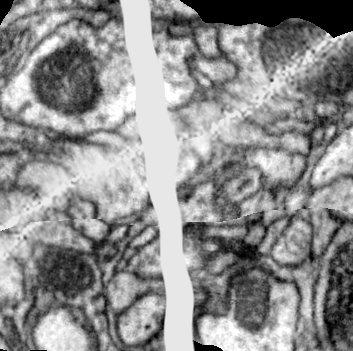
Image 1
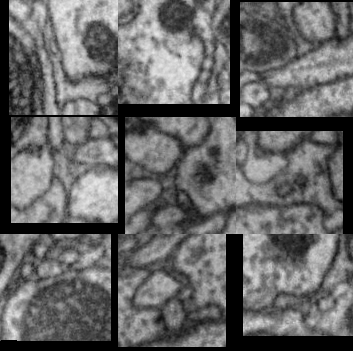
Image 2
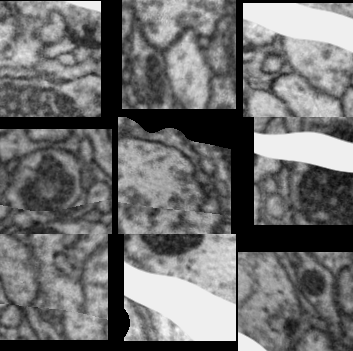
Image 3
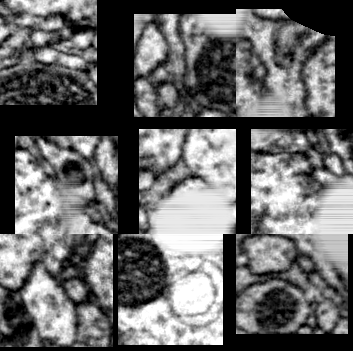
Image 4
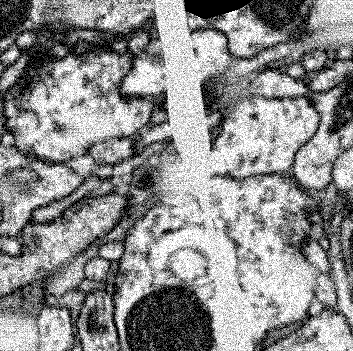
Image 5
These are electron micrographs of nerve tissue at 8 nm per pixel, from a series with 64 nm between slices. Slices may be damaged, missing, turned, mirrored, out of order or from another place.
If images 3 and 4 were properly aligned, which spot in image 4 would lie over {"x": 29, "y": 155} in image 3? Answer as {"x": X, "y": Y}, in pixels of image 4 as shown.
{"x": 253, "y": 285}

